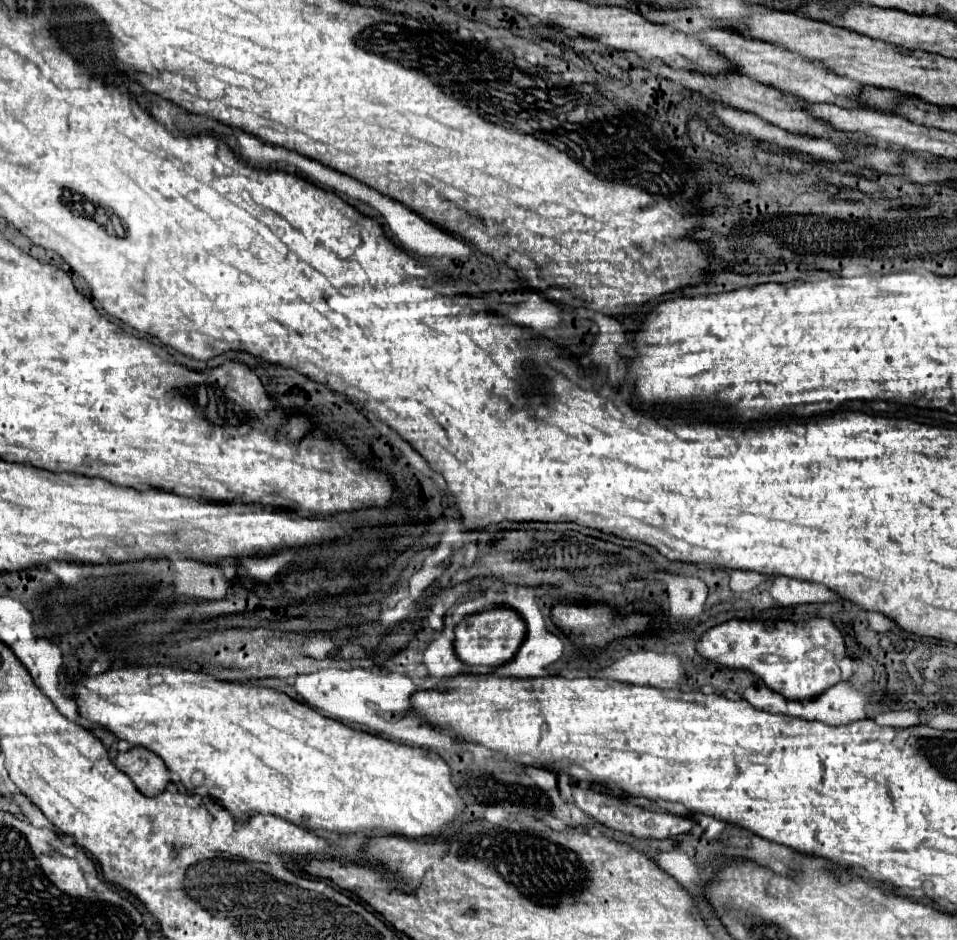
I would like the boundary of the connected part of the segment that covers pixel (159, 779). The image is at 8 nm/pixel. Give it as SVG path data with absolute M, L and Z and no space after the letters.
M133 747L125 753L117 753L113 763L123 773L127 773L135 787L147 797L159 795L171 781L171 773L165 767L163 759L159 759L145 747Z

